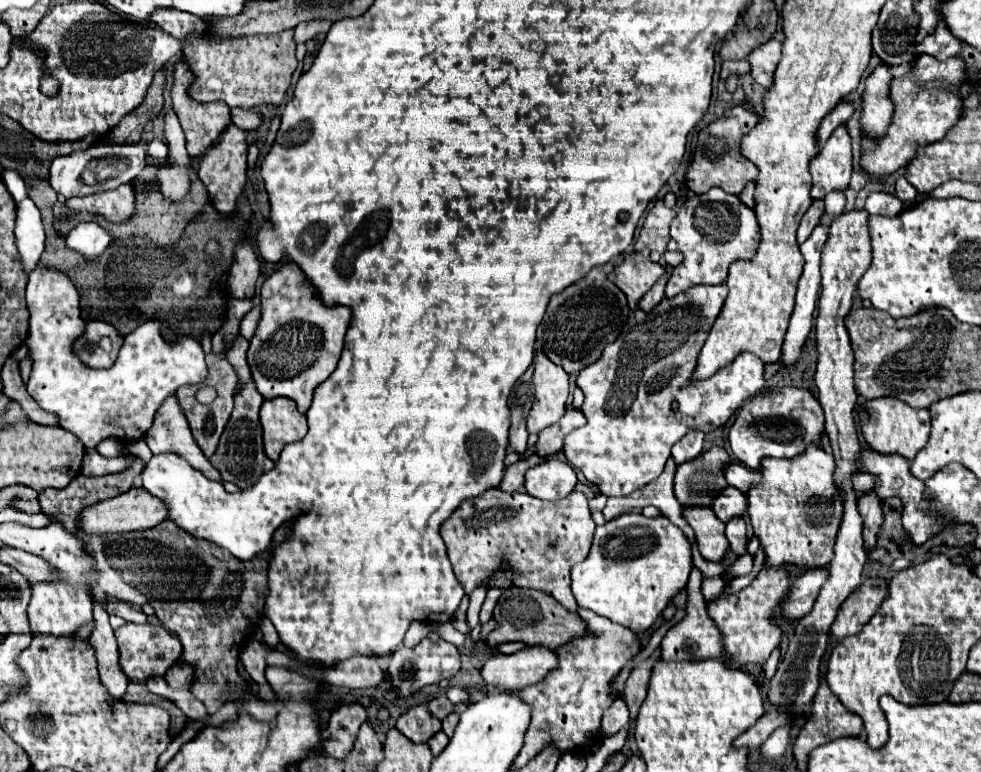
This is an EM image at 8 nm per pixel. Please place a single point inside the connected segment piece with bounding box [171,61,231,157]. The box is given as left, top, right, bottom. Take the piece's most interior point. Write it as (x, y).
(202, 123)

